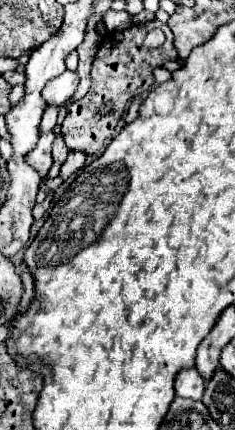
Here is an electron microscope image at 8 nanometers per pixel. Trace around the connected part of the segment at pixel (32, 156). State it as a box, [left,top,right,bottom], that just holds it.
[26,132,54,180]

